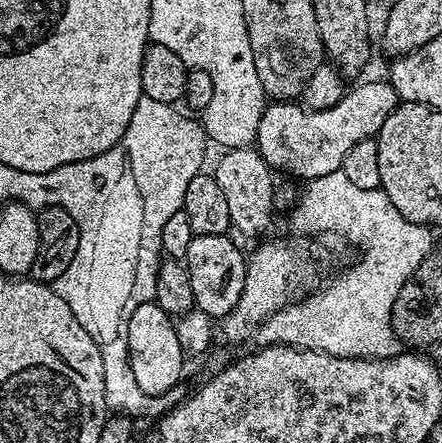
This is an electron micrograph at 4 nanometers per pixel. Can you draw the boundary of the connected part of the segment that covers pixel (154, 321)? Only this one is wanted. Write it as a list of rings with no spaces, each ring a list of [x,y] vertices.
[[[145,302],[132,312],[132,320],[128,320],[128,356],[130,357],[130,367],[132,376],[136,384],[142,389],[143,395],[166,394],[182,378],[182,361],[184,355],[180,348],[180,339],[176,337],[175,319],[164,308],[160,308],[157,302]]]

